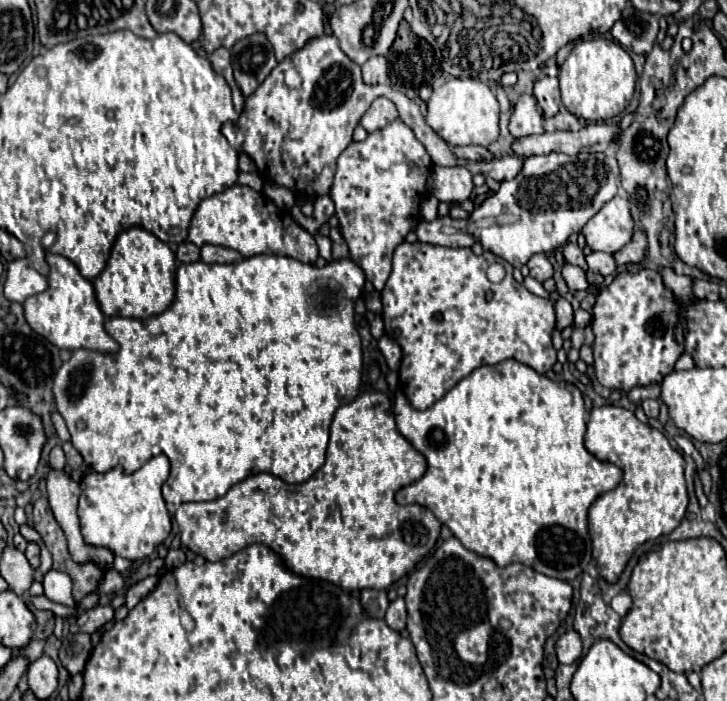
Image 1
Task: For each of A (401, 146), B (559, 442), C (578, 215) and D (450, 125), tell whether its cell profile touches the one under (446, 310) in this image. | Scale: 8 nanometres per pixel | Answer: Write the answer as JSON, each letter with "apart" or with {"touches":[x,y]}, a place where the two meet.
{"A":{"touches":[391,265]},"B":{"touches":[467,376]},"C":{"touches":[443,245]},"D":"apart"}

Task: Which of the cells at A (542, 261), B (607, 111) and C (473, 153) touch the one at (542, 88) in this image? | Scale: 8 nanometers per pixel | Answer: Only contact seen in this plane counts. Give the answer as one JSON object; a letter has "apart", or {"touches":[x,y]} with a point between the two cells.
{"A":"apart","B":{"touches":[559,92]},"C":"apart"}

